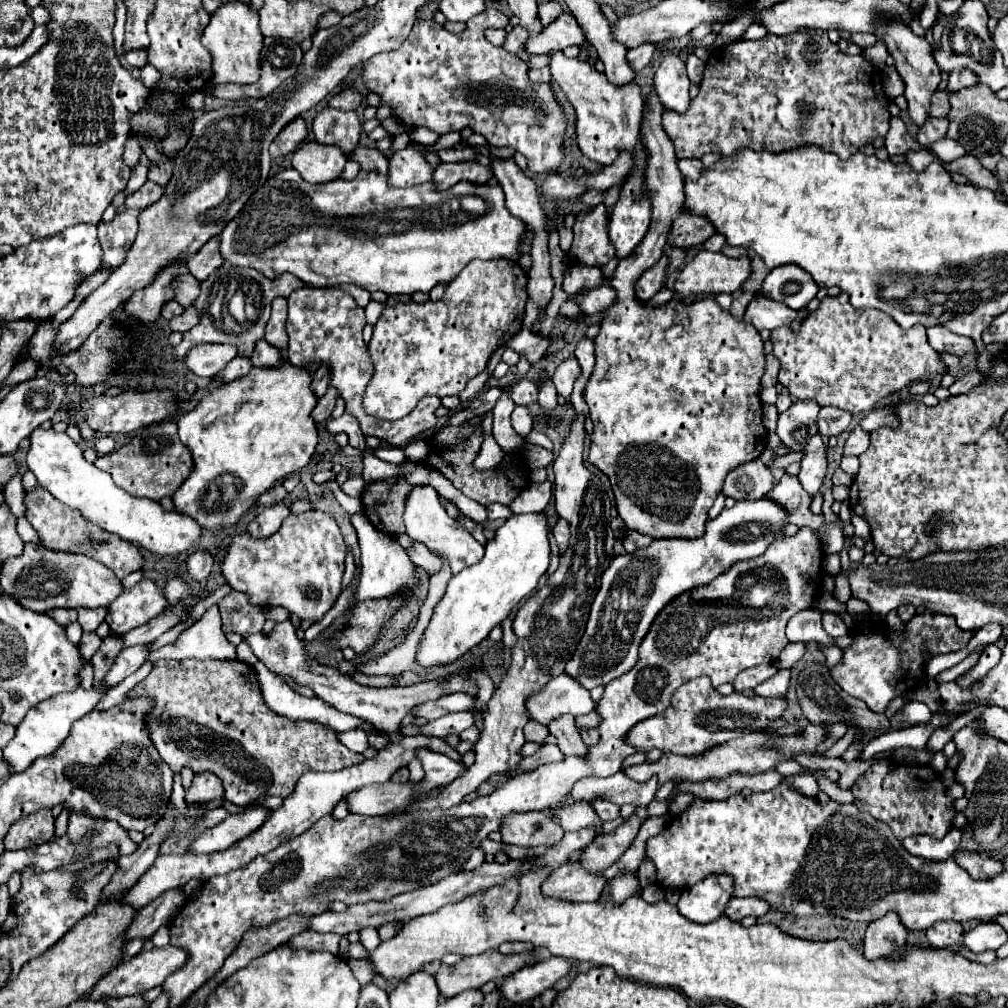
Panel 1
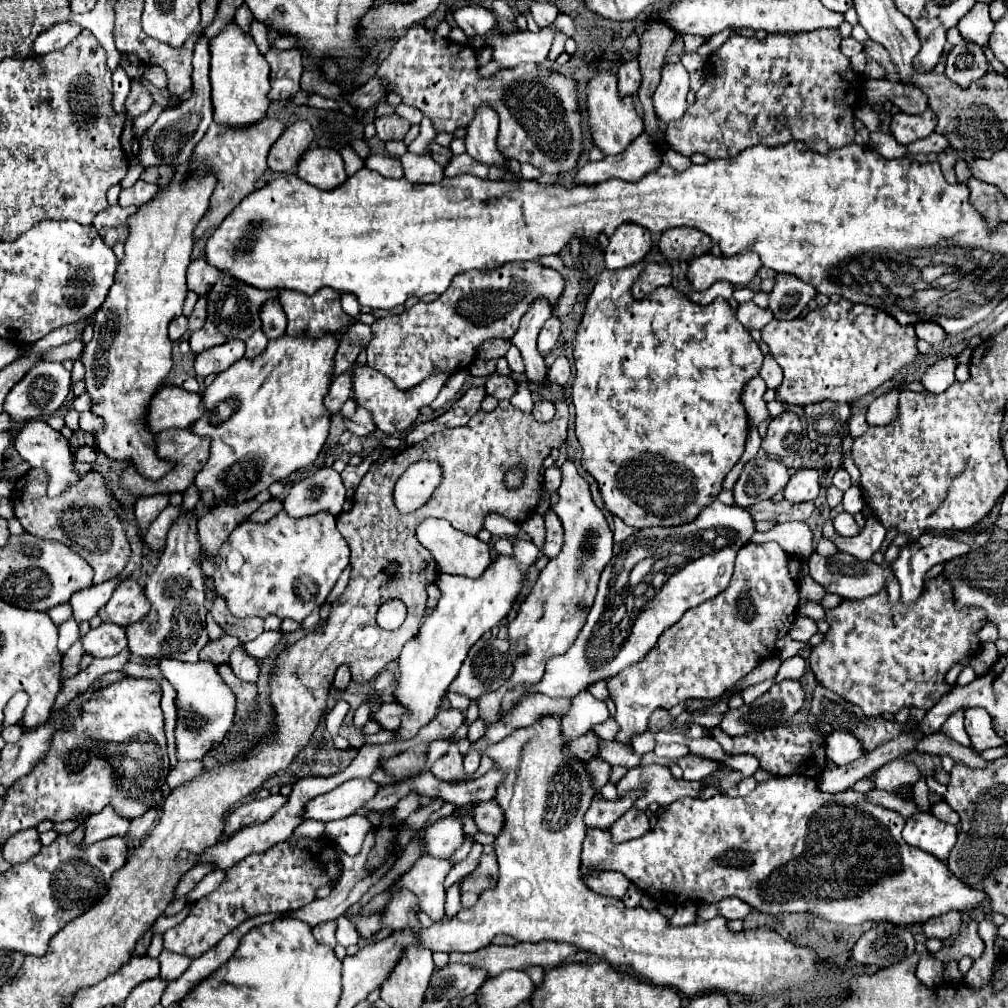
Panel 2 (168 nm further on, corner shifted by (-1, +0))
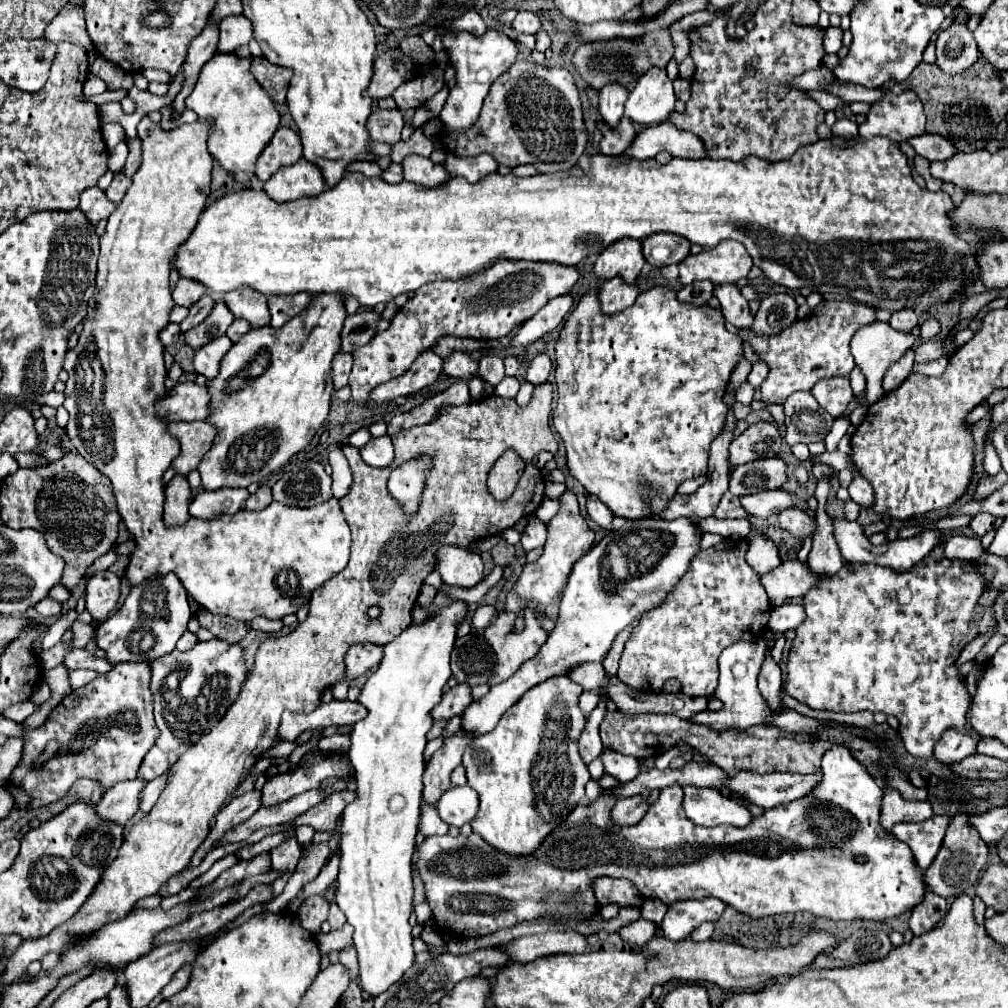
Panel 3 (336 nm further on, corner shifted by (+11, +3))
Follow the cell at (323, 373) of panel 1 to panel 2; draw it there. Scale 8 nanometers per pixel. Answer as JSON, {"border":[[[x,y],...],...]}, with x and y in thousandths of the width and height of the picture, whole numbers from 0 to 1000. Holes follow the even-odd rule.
{"border":[[[350,319],[350,323],[346,323],[342,331],[338,331],[336,347],[332,351],[330,373],[340,371],[354,357],[356,349],[366,341],[366,335],[368,335],[368,325],[360,319]]]}

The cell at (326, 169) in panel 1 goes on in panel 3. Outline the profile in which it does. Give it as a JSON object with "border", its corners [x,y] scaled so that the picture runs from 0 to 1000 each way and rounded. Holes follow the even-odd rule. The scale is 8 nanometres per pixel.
{"border":[[[299,156],[295,162],[279,166],[275,172],[271,172],[261,188],[267,191],[269,197],[281,201],[299,195],[314,195],[324,188],[324,184],[318,166]]]}

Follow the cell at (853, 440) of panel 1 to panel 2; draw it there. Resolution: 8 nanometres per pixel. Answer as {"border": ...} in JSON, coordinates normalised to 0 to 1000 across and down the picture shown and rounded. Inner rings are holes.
{"border":[[[852,405],[850,409],[844,411],[844,417],[842,417],[842,429],[844,429],[846,435],[850,435],[852,431],[856,431],[856,429],[862,425],[862,421],[860,421],[860,417],[858,417],[858,409],[860,409],[860,405]]]}

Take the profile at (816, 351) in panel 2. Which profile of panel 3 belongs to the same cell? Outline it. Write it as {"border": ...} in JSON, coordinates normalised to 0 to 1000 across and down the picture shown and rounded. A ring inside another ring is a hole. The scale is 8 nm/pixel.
{"border":[[[814,299],[803,316],[791,316],[783,324],[779,324],[771,332],[753,332],[749,328],[741,328],[741,338],[747,342],[751,354],[763,362],[763,374],[755,382],[755,398],[757,400],[779,400],[779,396],[789,390],[789,388],[803,388],[807,382],[814,376],[824,376],[824,374],[842,374],[842,370],[848,364],[846,352],[842,350],[842,338],[844,334],[858,322],[870,318],[868,307],[850,301],[850,299]]]}

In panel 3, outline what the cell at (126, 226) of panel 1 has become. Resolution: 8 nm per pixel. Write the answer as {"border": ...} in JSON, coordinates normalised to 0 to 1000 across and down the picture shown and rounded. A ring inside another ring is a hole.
{"border":[[[88,186],[80,193],[78,207],[84,211],[90,223],[96,223],[100,217],[106,217],[112,211],[114,203],[104,195],[104,191],[98,186]]]}

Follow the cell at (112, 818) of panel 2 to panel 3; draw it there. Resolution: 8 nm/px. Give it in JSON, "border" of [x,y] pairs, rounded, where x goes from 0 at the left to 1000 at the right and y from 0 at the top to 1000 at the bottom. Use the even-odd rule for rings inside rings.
{"border":[[[132,773],[128,777],[116,777],[116,781],[110,781],[100,791],[100,795],[94,799],[96,809],[104,814],[124,820],[136,807],[138,789],[140,789],[142,779],[144,777],[140,773]]]}

